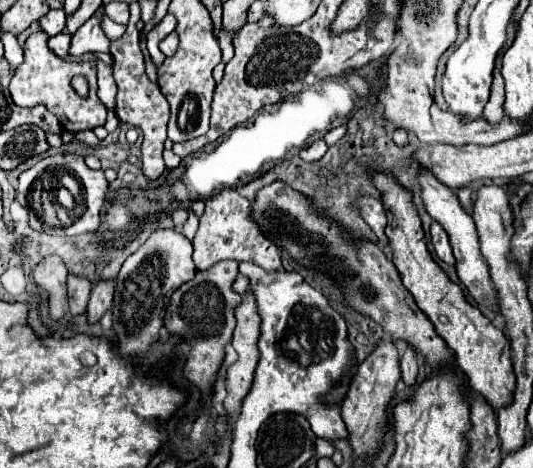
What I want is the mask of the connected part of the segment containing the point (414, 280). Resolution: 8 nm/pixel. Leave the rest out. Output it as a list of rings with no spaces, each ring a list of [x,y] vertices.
[[[372,173],[372,183],[382,195],[382,205],[388,215],[388,225],[384,233],[392,251],[392,263],[398,269],[404,287],[412,293],[416,305],[432,321],[436,333],[452,349],[458,367],[468,377],[468,385],[472,385],[472,389],[478,391],[494,409],[500,409],[500,405],[508,405],[508,401],[512,401],[512,387],[516,387],[516,377],[512,373],[512,349],[502,329],[494,327],[492,321],[488,321],[478,307],[470,305],[464,299],[462,289],[452,283],[430,257],[424,241],[422,221],[412,201],[412,191],[402,187],[394,177],[386,173]]]

